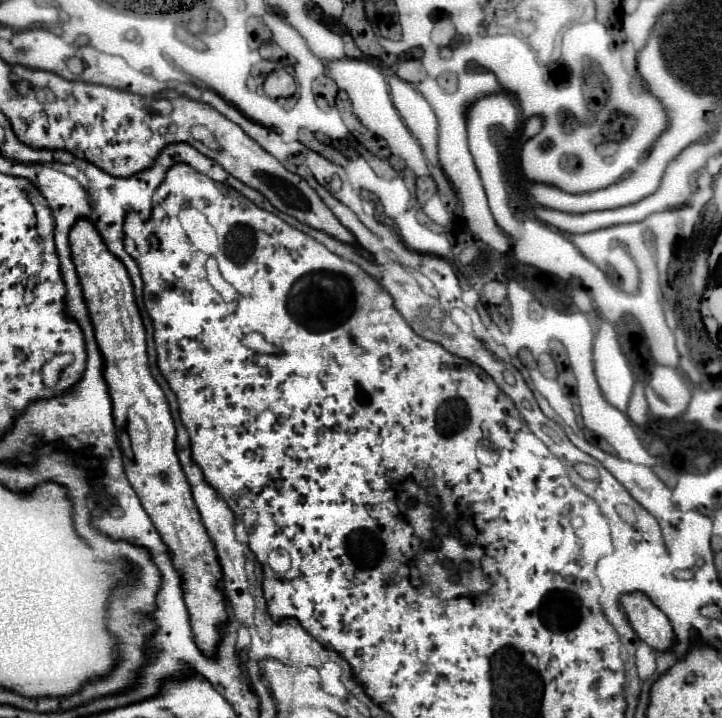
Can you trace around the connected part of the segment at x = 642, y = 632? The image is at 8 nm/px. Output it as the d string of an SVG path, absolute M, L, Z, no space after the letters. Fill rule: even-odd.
M626 594L620 598L620 604L638 638L652 650L668 652L674 646L674 628L670 620L644 594Z

